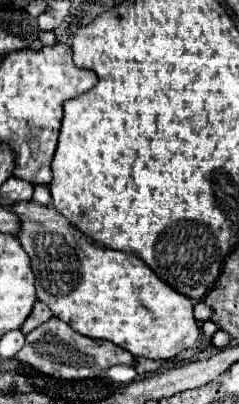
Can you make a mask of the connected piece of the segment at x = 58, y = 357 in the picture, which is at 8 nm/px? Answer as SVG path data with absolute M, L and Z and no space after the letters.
M52 316L46 324L40 324L26 336L26 344L22 346L18 360L34 366L44 374L64 378L64 380L94 378L100 374L100 370L106 372L108 368L120 366L120 364L136 366L136 358L130 352L124 352L122 348L118 348L116 344L110 344L108 340L94 340L94 338L82 336L56 316Z

